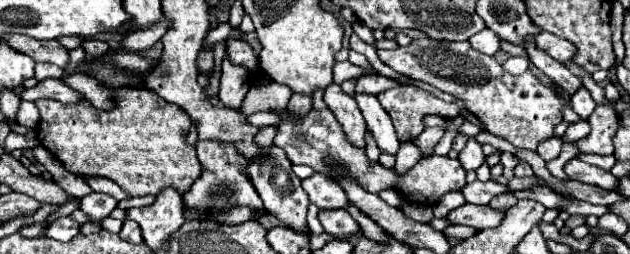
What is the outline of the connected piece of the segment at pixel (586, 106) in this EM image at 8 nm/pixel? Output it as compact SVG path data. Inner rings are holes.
M582 86L578 92L574 92L574 96L572 96L572 110L574 112L578 112L586 120L594 108L596 108L596 102L592 100L588 88Z

